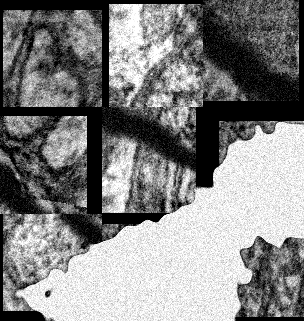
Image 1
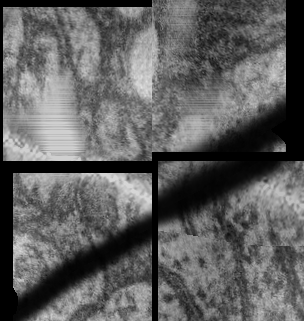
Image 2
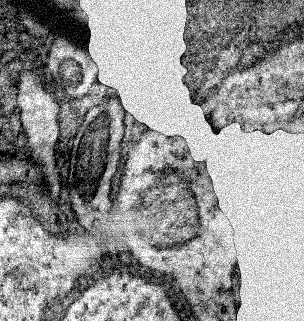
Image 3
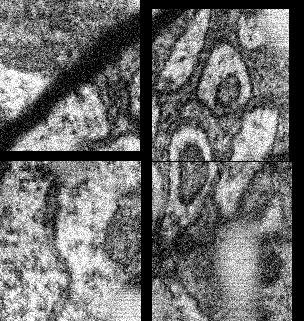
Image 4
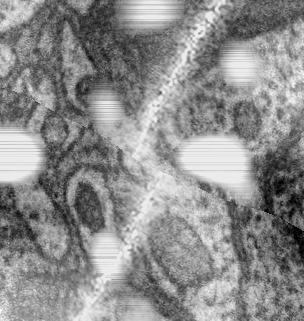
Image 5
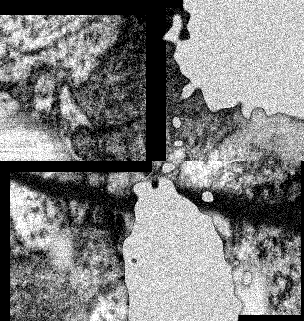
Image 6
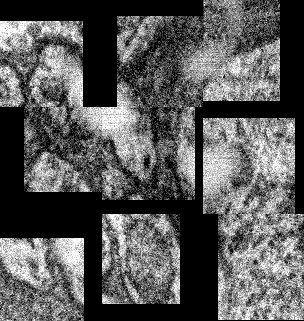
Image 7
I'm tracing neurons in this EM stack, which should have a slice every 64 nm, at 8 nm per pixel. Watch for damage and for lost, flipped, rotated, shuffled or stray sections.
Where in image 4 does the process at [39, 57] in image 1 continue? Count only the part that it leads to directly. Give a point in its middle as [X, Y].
[222, 63]

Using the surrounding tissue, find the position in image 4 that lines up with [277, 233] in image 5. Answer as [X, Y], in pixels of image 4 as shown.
[3, 199]

